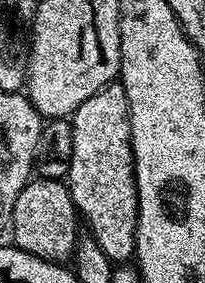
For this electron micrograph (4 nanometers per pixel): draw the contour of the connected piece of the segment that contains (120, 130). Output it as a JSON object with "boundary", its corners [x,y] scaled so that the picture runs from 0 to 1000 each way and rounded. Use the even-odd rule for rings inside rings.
{"boundary":[[[546,290],[454,346],[395,360],[341,413],[356,558],[317,625],[420,816],[546,926],[620,926],[659,901],[668,657],[629,445],[629,375],[595,293]]]}

